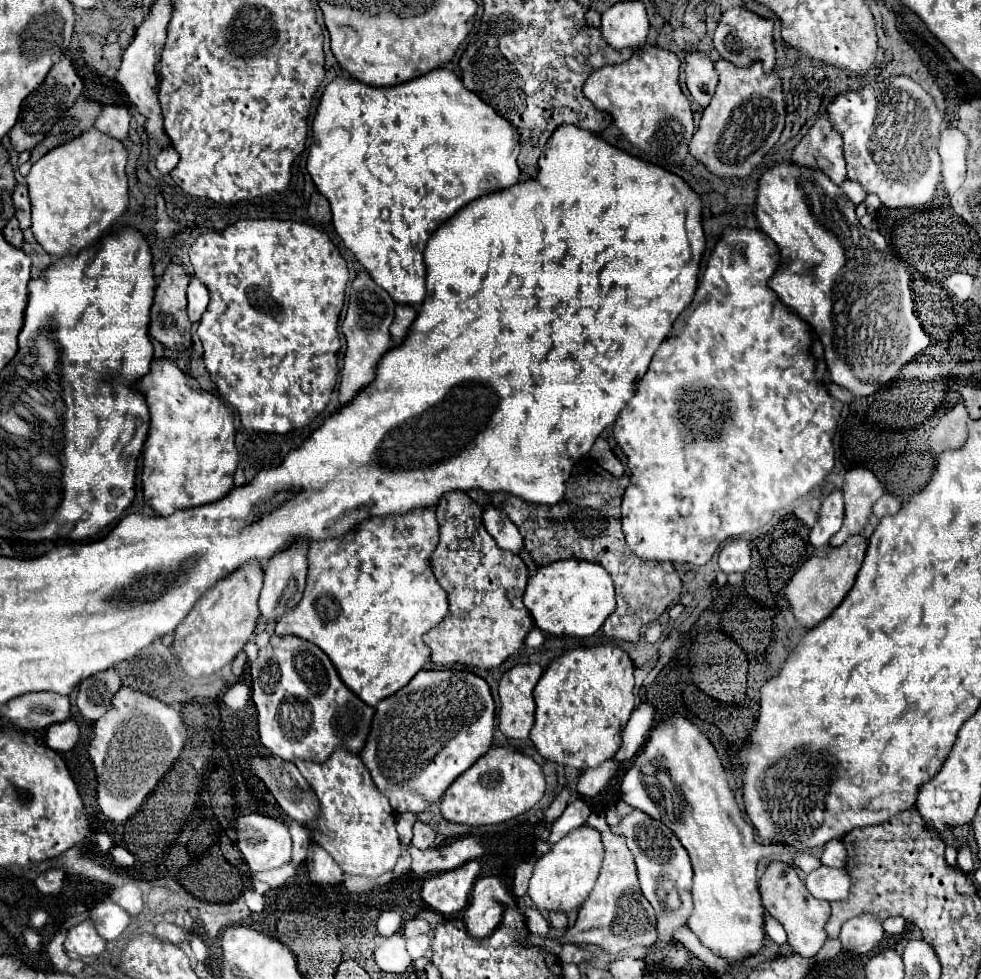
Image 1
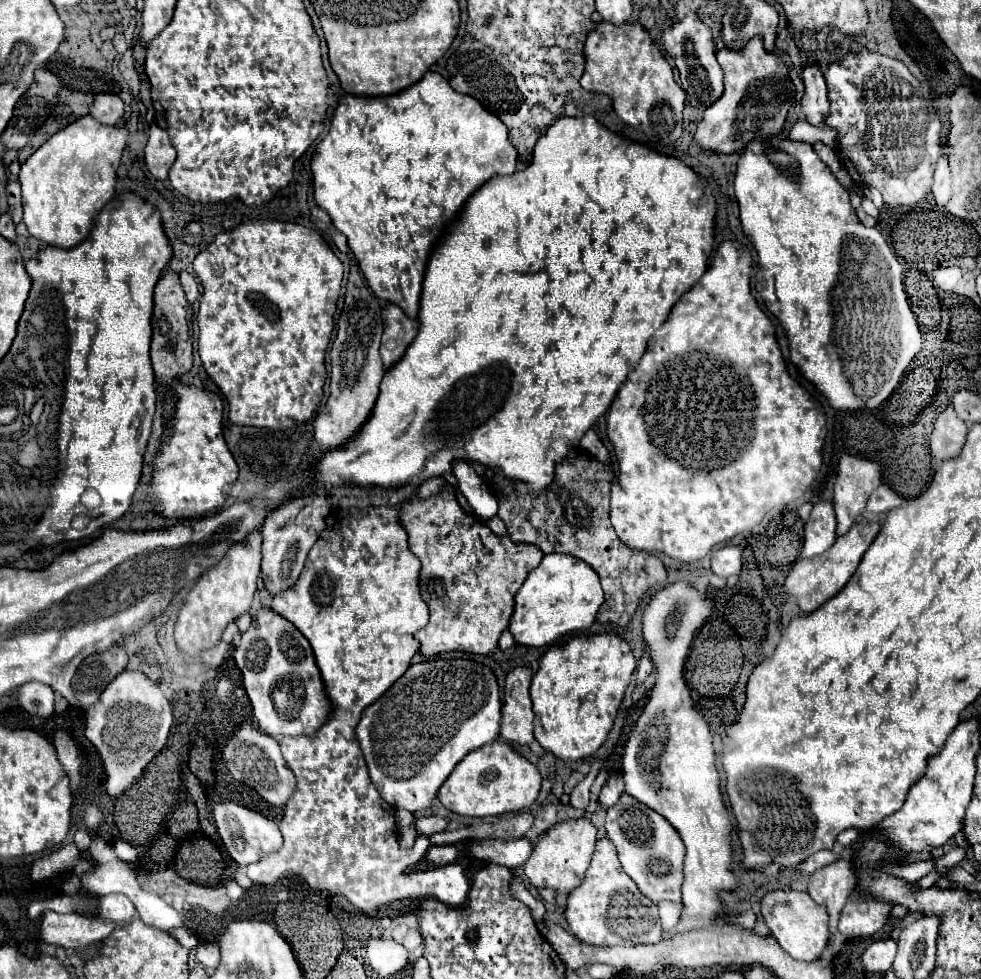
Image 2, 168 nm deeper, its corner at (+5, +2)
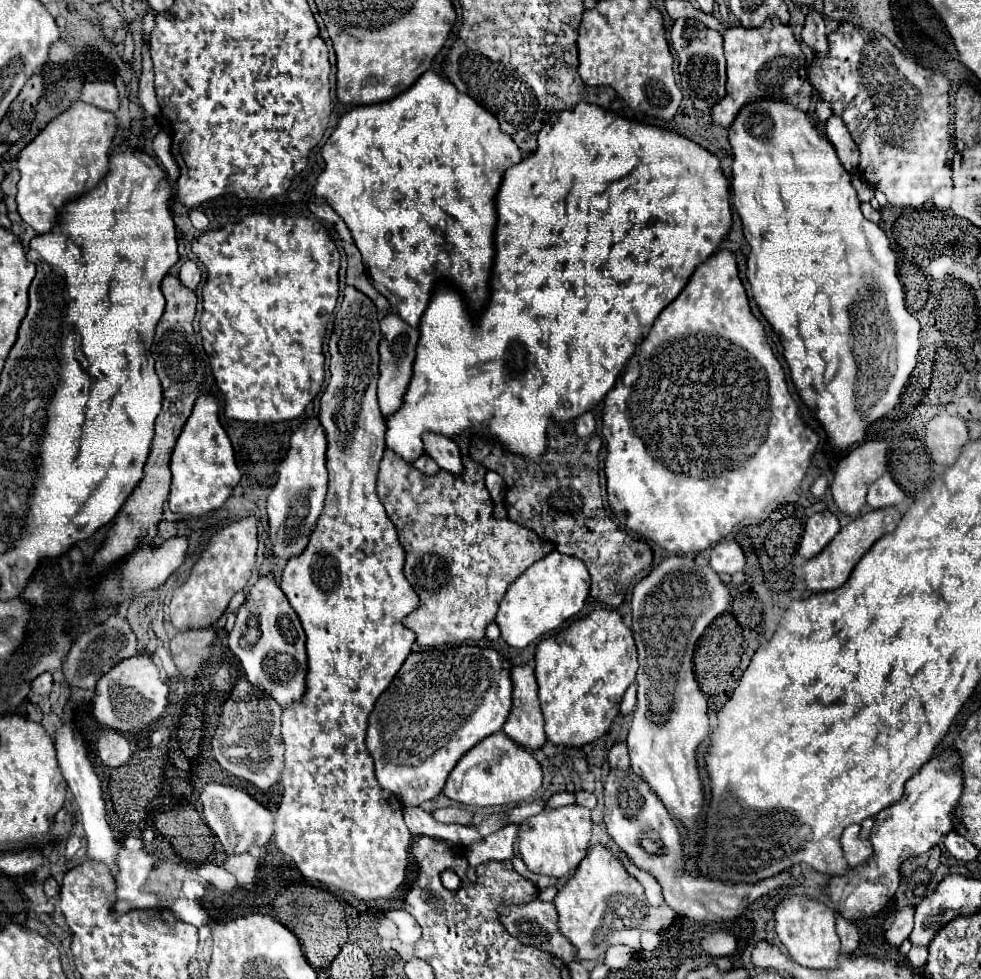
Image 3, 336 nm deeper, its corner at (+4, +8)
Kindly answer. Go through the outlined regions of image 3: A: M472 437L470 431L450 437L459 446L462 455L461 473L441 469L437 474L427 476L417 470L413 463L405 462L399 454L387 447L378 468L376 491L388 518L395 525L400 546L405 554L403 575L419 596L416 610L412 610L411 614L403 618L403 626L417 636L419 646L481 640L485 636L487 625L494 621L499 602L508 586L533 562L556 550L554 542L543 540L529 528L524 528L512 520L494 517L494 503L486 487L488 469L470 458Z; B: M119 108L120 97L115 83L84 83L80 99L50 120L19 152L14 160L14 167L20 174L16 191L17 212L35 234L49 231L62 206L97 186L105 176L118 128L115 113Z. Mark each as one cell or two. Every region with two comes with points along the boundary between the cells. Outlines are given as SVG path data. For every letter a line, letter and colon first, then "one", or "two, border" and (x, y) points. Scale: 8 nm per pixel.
A: one
B: two, border (79, 99), (96, 105), (101, 109), (111, 111), (114, 114)

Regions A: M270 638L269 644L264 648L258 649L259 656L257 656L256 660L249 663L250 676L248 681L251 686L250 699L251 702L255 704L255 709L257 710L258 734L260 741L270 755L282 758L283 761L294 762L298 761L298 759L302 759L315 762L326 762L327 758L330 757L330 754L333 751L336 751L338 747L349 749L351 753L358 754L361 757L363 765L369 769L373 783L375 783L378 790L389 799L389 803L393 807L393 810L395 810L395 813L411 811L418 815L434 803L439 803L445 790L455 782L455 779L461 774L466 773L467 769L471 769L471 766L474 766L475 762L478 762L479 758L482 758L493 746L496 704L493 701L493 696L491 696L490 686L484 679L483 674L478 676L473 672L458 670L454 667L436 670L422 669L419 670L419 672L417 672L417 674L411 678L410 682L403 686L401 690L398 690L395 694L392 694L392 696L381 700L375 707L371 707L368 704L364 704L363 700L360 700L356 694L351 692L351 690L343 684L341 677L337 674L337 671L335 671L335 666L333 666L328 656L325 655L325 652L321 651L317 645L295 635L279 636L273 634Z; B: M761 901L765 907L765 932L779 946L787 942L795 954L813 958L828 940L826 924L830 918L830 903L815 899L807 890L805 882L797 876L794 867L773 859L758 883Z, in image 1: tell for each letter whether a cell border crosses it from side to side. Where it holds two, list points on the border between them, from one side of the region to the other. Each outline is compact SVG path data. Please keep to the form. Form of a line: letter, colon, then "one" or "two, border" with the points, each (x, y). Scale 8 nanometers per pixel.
A: two, border (374, 707), (369, 732), (359, 753)
B: two, border (766, 912), (779, 922), (784, 930), (787, 941)

